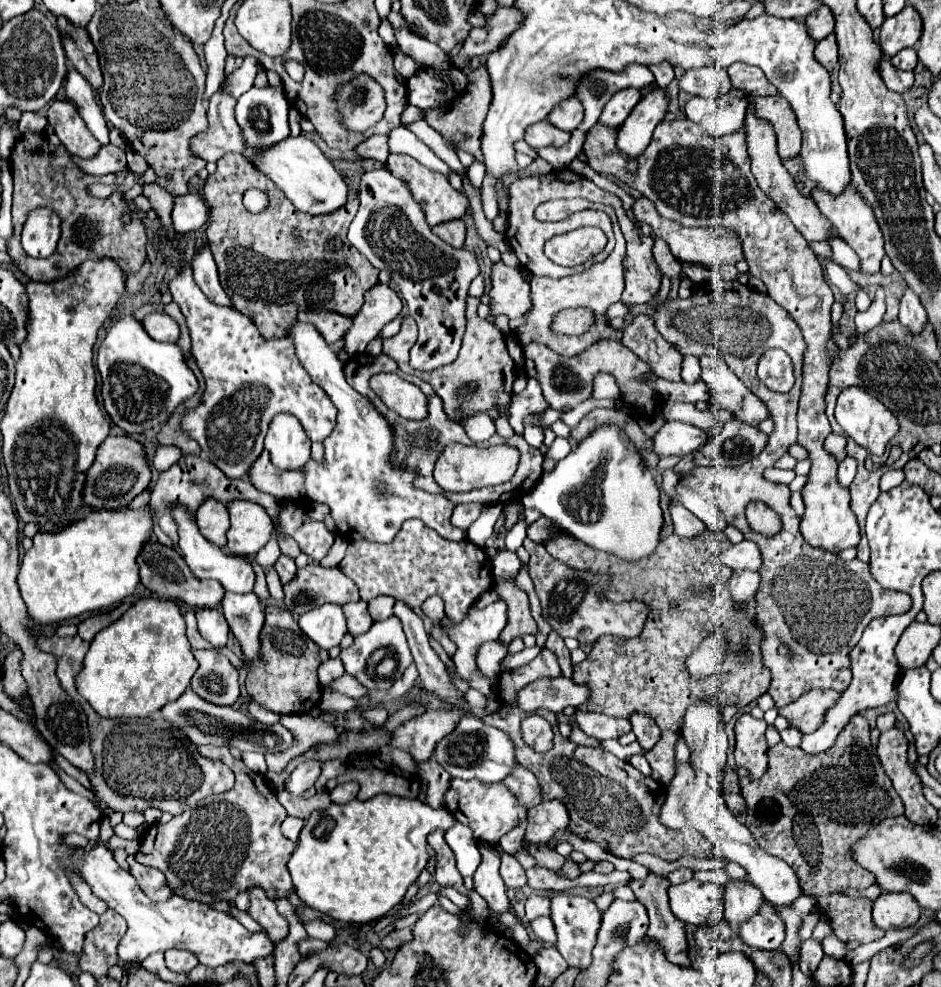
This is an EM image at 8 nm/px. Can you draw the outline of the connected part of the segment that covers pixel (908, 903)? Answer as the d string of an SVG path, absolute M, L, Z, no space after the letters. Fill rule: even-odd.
M882 893L874 901L872 919L874 925L890 931L890 929L904 929L918 923L920 907L916 899L908 893Z

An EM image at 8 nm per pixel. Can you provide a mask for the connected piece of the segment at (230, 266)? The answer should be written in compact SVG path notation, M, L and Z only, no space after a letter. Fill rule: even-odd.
M224 155L218 161L216 173L204 183L204 199L210 205L212 217L206 229L210 251L218 265L218 275L224 291L232 299L234 307L252 319L260 335L266 339L284 337L286 329L294 323L298 311L338 311L342 315L356 315L364 305L364 293L378 283L378 269L360 255L356 247L346 239L348 225L358 209L358 179L368 169L386 167L378 161L344 161L332 159L336 169L346 179L350 195L346 207L332 211L330 215L306 215L294 207L282 207L270 203L264 213L250 213L242 205L242 195L254 183L262 183L260 171L256 171L242 155ZM296 227L302 235L302 243L288 239L290 229ZM320 265L332 267L332 271L318 271Z

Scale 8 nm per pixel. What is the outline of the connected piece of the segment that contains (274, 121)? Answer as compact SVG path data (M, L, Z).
M266 85L266 87L252 87L250 91L246 91L236 103L236 121L242 127L242 135L248 143L248 147L262 149L262 147L268 147L268 145L274 145L274 143L286 139L290 135L288 111L290 111L290 103L288 103L282 87Z

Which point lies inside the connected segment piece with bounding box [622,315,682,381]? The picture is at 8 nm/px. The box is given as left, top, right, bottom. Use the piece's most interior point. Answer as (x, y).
(640, 336)

